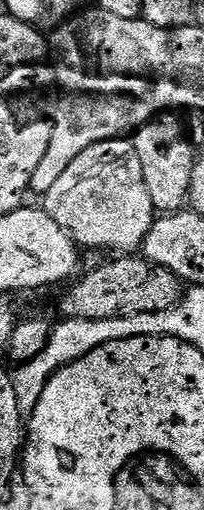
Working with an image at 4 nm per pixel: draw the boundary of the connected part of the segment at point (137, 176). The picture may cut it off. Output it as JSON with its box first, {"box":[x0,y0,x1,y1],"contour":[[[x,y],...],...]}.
{"box":[42,137,157,256],"contour":[[[127,137],[111,138],[105,142],[94,144],[86,152],[82,152],[82,156],[78,156],[78,160],[74,160],[74,164],[70,164],[70,168],[66,168],[66,172],[62,172],[61,178],[58,179],[58,184],[54,184],[54,188],[50,188],[50,192],[43,195],[42,206],[43,209],[47,210],[48,215],[73,238],[77,247],[93,246],[96,250],[116,250],[112,252],[119,252],[124,256],[131,255],[143,247],[153,221],[157,217],[157,212],[150,200],[150,192],[146,188],[146,176],[142,176],[142,160],[138,160],[138,152],[134,148],[132,141]]]}

